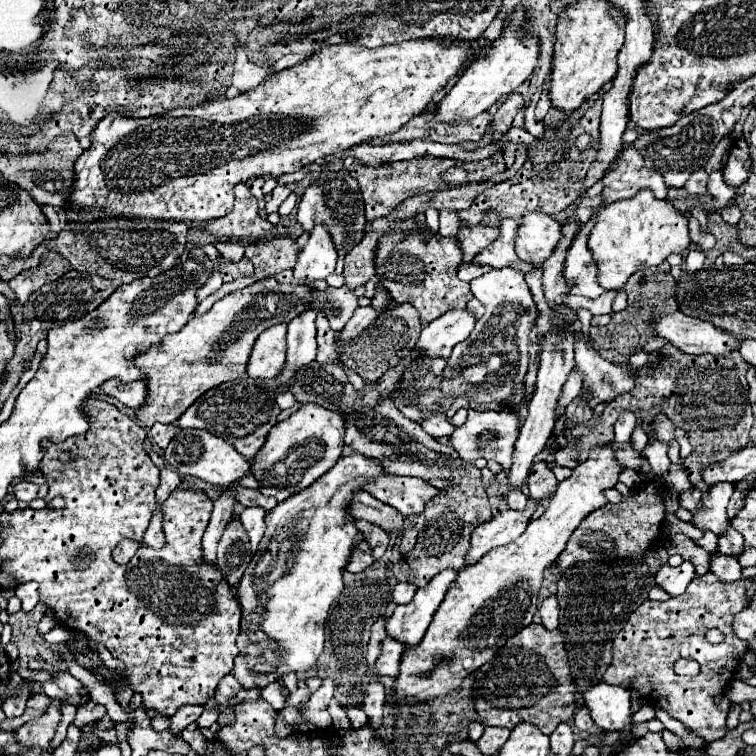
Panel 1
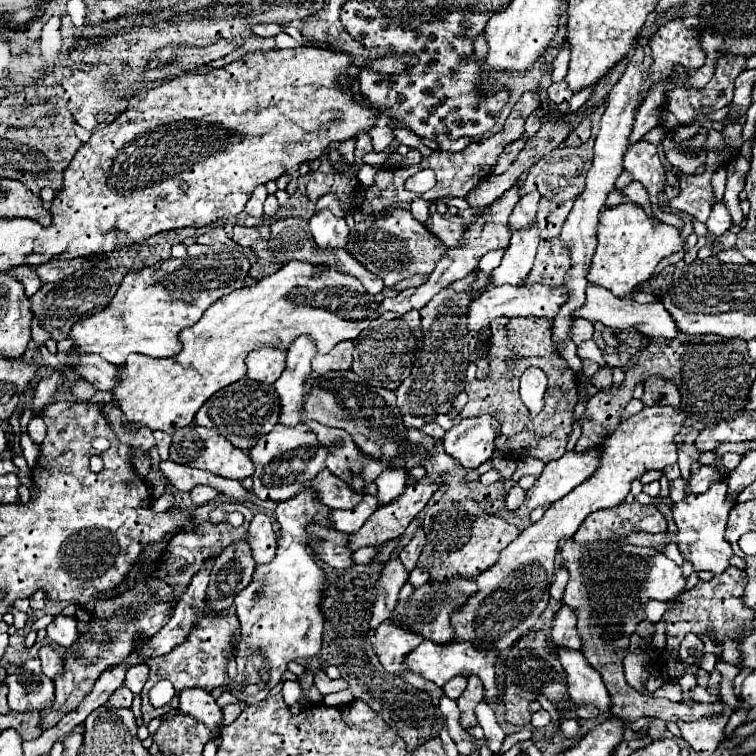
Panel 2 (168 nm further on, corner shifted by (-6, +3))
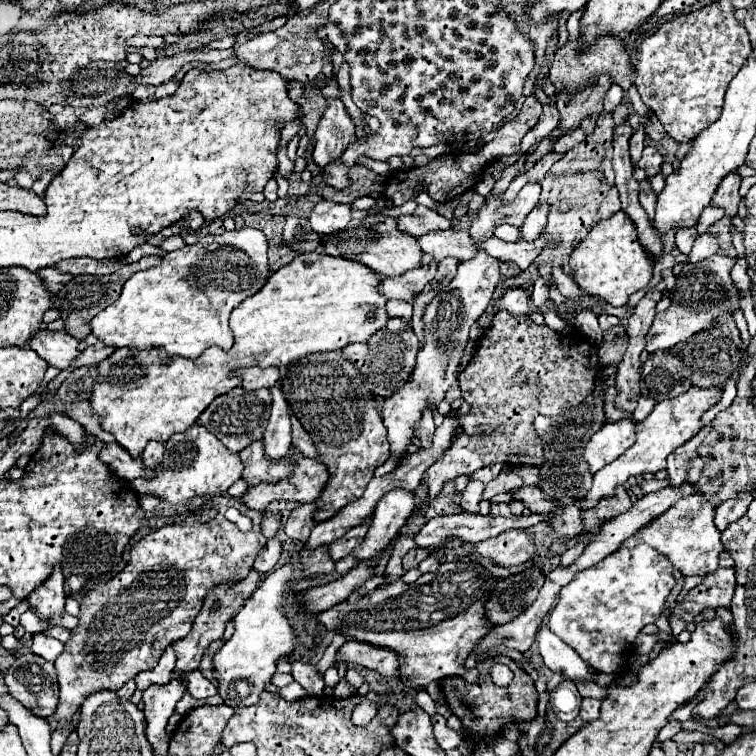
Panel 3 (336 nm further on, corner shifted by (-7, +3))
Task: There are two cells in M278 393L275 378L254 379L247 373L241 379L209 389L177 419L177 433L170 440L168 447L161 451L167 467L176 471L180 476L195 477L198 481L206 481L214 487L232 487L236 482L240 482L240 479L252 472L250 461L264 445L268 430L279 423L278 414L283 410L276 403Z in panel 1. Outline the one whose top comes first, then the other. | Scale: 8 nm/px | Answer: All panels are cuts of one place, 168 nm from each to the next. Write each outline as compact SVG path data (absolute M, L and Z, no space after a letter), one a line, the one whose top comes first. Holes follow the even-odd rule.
M247 373L241 379L229 381L209 389L188 407L177 419L178 429L202 429L233 445L236 451L251 461L265 443L268 430L279 423L278 414L283 410L276 403L278 395L275 378L260 380L249 377Z
M178 429L168 447L161 451L161 454L167 467L180 476L195 477L198 481L206 481L214 487L232 487L246 474L252 472L250 461L236 451L233 445L202 429Z

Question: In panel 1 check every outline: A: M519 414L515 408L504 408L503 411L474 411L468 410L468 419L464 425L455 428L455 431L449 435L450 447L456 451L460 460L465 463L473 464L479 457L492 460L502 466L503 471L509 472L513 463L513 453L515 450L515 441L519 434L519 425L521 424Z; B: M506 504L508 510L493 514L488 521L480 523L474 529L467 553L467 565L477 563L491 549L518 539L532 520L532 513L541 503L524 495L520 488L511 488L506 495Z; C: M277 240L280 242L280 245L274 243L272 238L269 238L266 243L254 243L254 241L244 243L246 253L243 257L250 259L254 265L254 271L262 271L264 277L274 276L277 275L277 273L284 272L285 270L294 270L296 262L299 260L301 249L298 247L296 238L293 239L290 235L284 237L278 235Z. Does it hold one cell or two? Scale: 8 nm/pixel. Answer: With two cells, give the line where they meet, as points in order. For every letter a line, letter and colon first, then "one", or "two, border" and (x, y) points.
A: one
B: two, border (528, 497), (522, 509), (509, 508)
C: one

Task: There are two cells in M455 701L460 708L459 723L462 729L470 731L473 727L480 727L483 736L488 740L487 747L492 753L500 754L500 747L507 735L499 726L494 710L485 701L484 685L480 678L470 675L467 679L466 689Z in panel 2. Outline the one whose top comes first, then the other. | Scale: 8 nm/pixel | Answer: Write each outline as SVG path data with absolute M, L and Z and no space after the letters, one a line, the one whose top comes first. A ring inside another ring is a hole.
M470 675L467 679L467 686L456 704L460 708L459 723L462 729L470 731L473 727L479 727L477 717L475 717L475 706L479 702L485 701L485 691L482 681L476 675Z
M487 701L479 702L475 706L475 717L477 717L480 729L483 731L483 736L488 740L488 748L492 753L501 752L501 746L504 738L507 736L503 732L499 722L496 720L495 712Z

